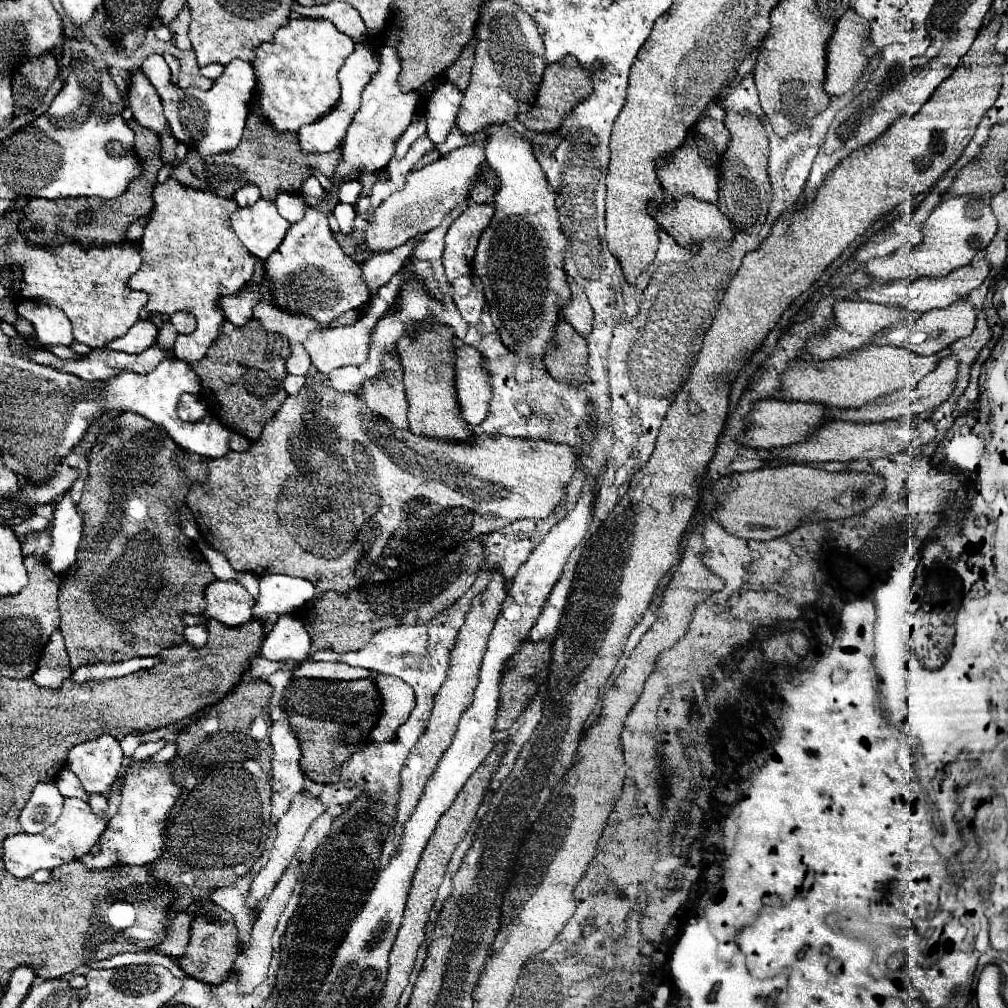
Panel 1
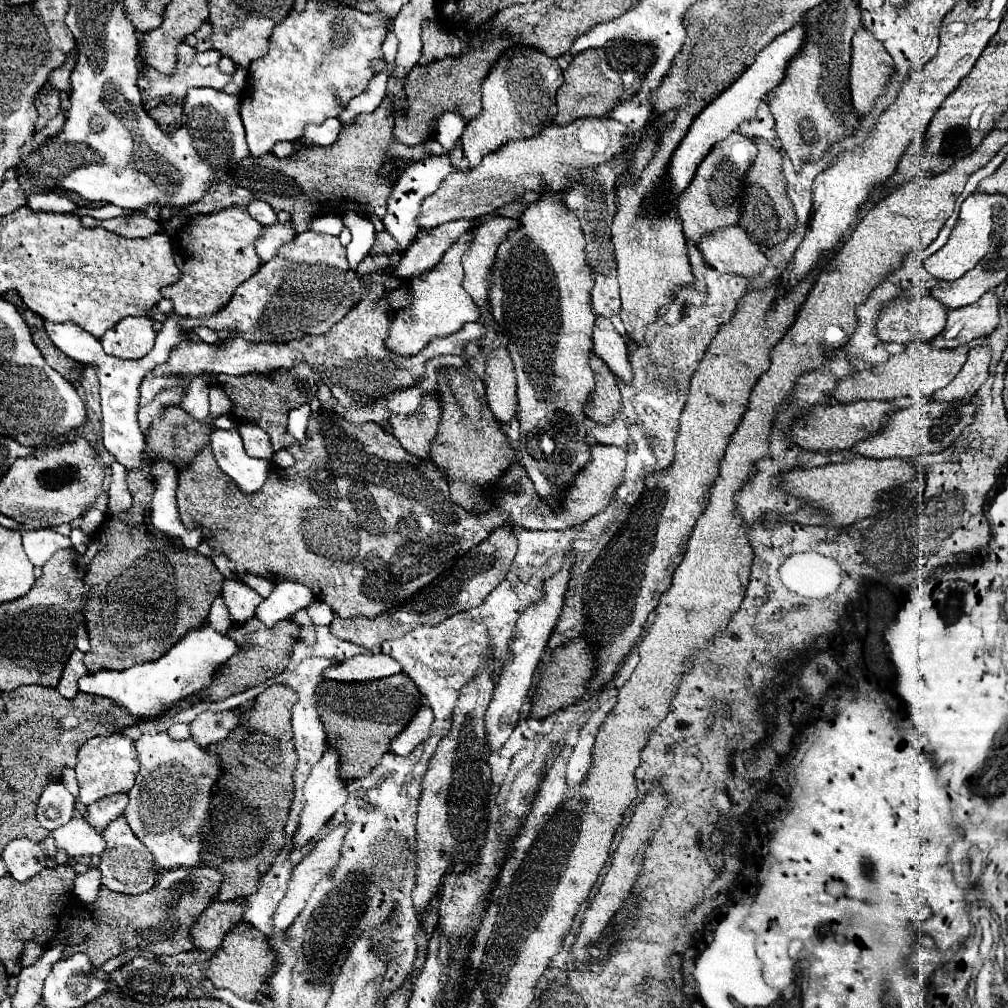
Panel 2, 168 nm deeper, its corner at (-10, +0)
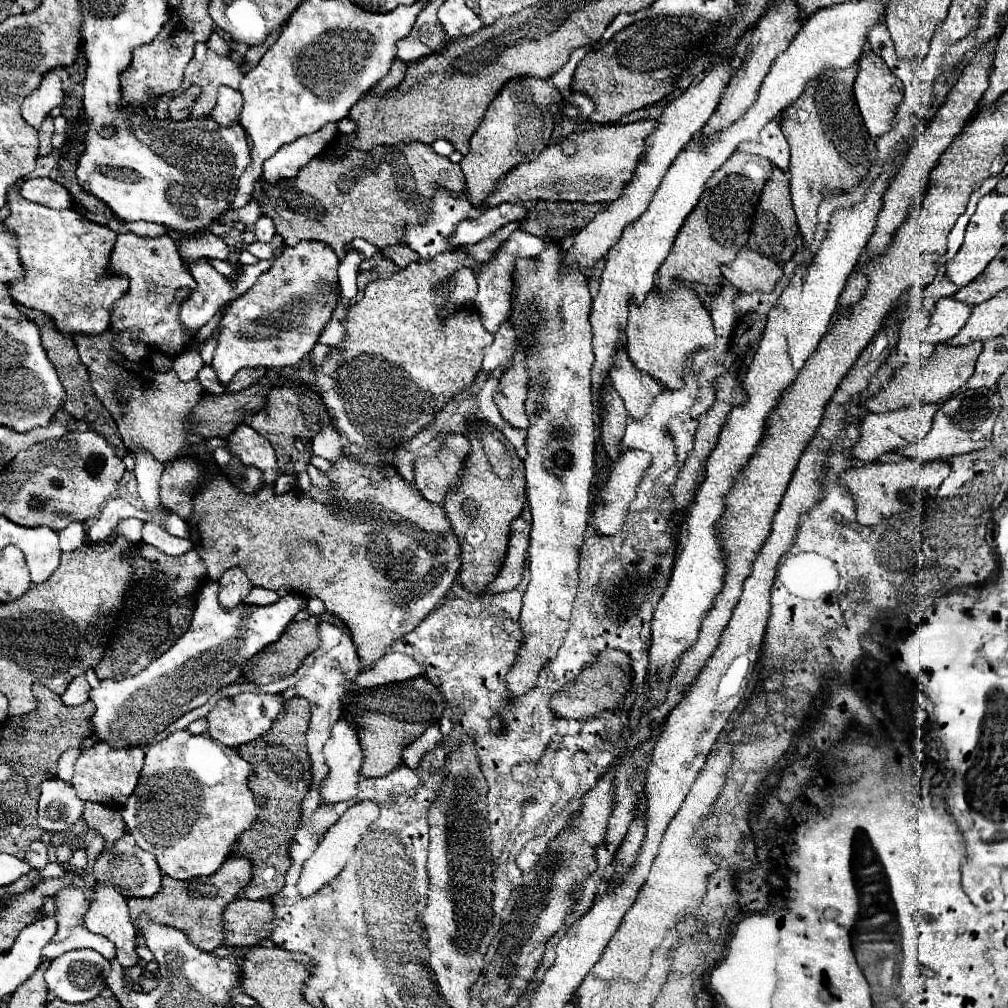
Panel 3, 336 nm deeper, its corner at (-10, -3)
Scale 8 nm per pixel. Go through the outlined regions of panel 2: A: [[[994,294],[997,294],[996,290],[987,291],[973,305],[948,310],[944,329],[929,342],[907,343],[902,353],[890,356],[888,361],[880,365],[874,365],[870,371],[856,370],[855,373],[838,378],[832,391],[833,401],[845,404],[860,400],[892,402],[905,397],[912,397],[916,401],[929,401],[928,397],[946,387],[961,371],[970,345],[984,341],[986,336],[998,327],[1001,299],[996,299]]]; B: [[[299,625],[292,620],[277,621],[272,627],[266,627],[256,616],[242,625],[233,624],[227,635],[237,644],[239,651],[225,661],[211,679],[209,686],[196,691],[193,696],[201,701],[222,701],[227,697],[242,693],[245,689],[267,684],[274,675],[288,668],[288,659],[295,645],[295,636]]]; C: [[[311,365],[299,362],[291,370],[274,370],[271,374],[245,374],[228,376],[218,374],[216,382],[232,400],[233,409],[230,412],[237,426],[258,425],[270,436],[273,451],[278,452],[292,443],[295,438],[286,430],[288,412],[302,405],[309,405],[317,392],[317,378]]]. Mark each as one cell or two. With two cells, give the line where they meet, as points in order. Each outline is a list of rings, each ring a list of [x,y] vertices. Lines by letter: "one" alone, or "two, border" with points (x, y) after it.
A: two, border (929, 342), (931, 346), (936, 348), (954, 348), (966, 343), (969, 345)
B: one
C: one

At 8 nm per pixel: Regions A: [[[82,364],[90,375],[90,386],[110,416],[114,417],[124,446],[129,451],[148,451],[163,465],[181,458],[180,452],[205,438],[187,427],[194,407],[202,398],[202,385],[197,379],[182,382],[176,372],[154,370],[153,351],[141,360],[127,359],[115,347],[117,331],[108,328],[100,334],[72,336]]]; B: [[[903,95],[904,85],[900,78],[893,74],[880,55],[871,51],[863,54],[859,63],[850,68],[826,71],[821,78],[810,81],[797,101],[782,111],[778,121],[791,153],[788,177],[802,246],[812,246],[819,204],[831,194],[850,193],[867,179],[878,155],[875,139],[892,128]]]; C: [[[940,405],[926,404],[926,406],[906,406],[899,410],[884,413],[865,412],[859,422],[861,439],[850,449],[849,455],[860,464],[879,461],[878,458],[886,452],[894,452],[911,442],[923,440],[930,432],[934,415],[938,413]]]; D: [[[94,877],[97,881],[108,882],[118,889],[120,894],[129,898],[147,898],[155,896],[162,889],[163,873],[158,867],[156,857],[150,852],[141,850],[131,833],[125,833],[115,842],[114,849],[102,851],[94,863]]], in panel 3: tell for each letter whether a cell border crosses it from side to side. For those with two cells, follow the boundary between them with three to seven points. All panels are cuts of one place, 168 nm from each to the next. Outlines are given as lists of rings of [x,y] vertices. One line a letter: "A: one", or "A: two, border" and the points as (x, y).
A: one
B: two, border (859, 63), (852, 84), (852, 90), (863, 124), (867, 132), (874, 139)
C: one
D: one

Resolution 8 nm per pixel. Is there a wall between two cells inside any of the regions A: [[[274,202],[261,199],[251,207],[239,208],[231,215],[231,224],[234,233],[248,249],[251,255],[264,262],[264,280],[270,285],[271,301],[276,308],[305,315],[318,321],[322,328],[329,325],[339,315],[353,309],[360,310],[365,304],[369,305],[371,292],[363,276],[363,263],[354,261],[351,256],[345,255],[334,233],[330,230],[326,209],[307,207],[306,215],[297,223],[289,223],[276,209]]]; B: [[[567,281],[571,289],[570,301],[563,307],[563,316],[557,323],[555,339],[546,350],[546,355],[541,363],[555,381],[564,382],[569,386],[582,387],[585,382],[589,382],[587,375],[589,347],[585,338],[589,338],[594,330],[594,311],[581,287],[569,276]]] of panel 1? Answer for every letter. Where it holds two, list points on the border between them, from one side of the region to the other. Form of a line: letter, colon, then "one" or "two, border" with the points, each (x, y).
A: two, border (292, 225), (273, 252), (263, 261)
B: two, border (562, 316), (577, 332), (585, 337)

